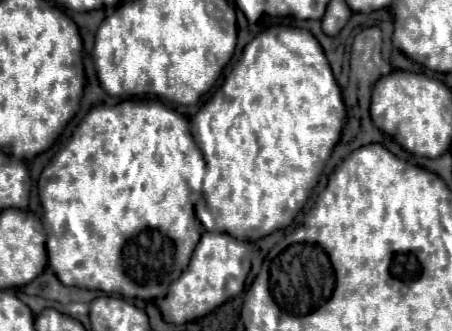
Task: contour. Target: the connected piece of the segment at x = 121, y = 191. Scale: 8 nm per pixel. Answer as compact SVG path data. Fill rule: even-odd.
M122 100L116 106L94 106L84 116L82 126L76 128L76 132L72 134L70 142L54 156L54 160L42 170L42 176L40 176L40 202L56 202L56 206L42 206L44 208L42 222L46 226L46 230L56 230L56 234L46 234L48 236L46 248L48 248L50 268L60 278L60 282L66 284L66 286L99 290L106 292L106 294L122 294L126 298L142 298L142 300L162 298L166 294L168 286L188 266L192 250L196 248L196 242L200 240L204 232L208 232L204 228L202 220L200 220L200 214L204 216L206 210L210 212L208 206L228 206L228 202L206 202L204 200L204 194L202 194L204 178L206 178L206 160L204 160L204 154L202 154L202 150L198 146L198 130L196 130L194 116L188 118L178 114L176 110L168 108L162 102L138 104L138 102L132 102L132 100ZM68 202L76 202L76 224L68 224Z

